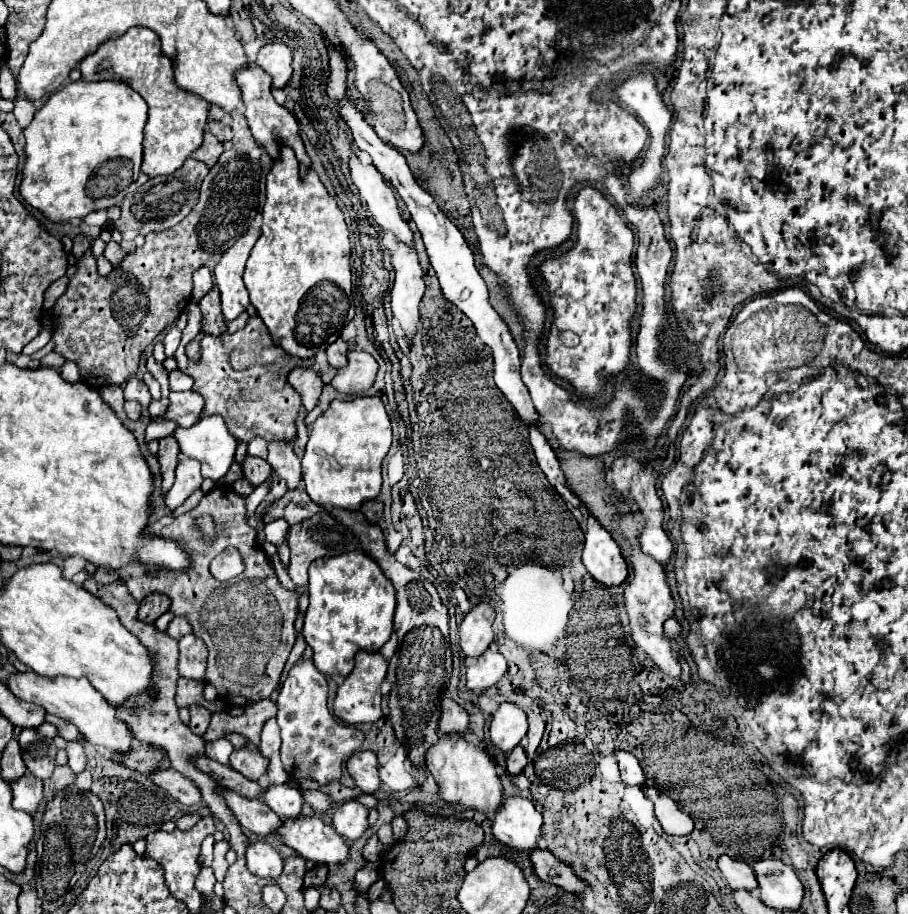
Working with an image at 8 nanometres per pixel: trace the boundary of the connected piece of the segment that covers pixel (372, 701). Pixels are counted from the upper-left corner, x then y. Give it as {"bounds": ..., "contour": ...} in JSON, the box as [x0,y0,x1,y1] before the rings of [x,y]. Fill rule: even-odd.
{"bounds":[334,652,388,724],"contour":[[[358,652],[356,654],[356,664],[354,670],[350,672],[350,676],[346,676],[344,684],[338,686],[336,698],[334,698],[334,714],[344,720],[346,724],[366,724],[366,722],[376,722],[382,718],[382,708],[380,708],[380,684],[386,678],[386,670],[388,670],[388,662],[382,654],[374,652]]]}

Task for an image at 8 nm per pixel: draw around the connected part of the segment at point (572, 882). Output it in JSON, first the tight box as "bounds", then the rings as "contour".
{"bounds":[530,848,588,894],"contour":[[[540,848],[530,850],[530,862],[540,880],[550,882],[566,892],[580,894],[582,890],[588,888],[586,882],[576,878],[576,874],[572,872],[572,868],[568,864],[556,860],[548,850],[540,850]]]}

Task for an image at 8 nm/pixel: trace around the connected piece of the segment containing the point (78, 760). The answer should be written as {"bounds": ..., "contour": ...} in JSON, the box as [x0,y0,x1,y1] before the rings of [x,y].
{"bounds":[66,742,86,774],"contour":[[[68,742],[66,752],[68,752],[68,766],[70,766],[70,770],[72,770],[74,774],[84,772],[84,768],[86,768],[86,754],[84,754],[82,744],[78,744],[78,742]]]}

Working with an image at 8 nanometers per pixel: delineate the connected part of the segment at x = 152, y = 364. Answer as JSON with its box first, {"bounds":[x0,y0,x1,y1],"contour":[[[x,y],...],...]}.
{"bounds":[146,356,168,398],"contour":[[[148,356],[146,358],[146,368],[148,368],[148,372],[160,382],[160,386],[162,386],[162,396],[166,398],[168,396],[168,372],[166,372],[166,368],[162,366],[162,364],[158,364],[156,360],[154,360],[154,356]]]}

